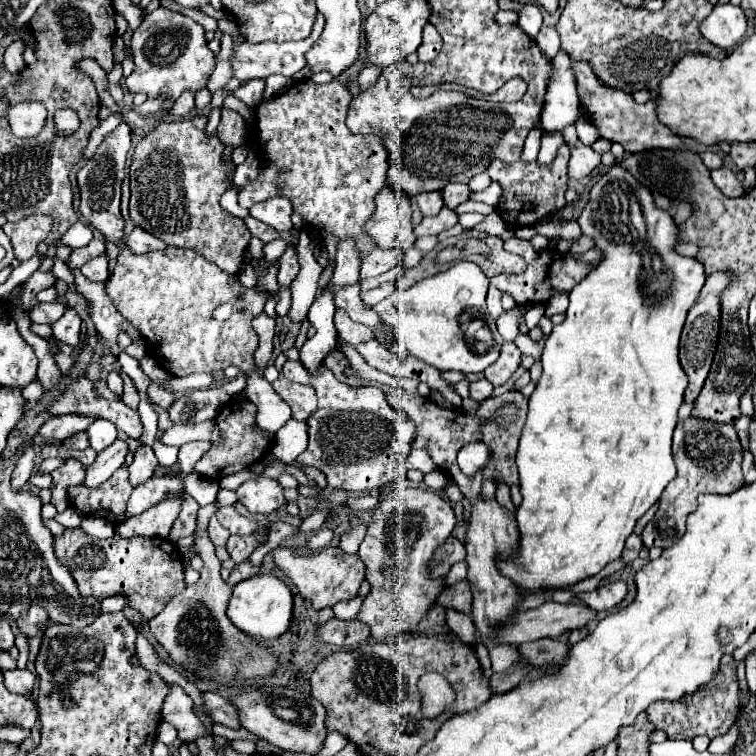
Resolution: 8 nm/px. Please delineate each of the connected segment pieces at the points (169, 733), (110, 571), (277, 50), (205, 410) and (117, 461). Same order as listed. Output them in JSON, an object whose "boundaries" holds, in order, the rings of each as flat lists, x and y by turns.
{"boundaries":[[[161,722,161,724,157,726,157,740,161,740,163,744,169,746,171,742,175,742,175,738,177,738,177,730,175,730,173,724]],[[67,528,63,534,53,536,53,550,59,558,61,564,65,564,71,570,71,576,79,588,79,594,83,598,91,596,97,600,109,598,109,596,123,596,127,600,127,604,131,608,135,608,141,616,143,622,149,622,155,614,159,614,167,602,185,590,185,580,183,580,183,562,181,562,181,554,177,550,177,546,167,540,167,538,145,538,145,536,133,536,133,538,91,538,87,532,83,532,81,528]],[[319,14,317,18,317,24,313,26,313,32,305,38,305,40,299,40,299,42,261,42,261,44,249,44,249,42,243,42,239,46,235,46,235,56,233,56,233,70,235,70,235,78,247,82,251,78,261,78,265,80,267,76,271,74,281,74,281,76,287,76,291,78,293,74,297,74,303,66,305,66,305,52,315,44,315,40,319,38,319,32,323,30,323,22,325,18]],[[237,376,235,380,223,382,223,386,213,386,207,390,193,390,181,394,169,408,169,418,173,424,197,424,213,420,221,406,231,400,231,394,237,394,245,388,247,376]],[[117,440,115,444,111,444,105,452,99,452,97,458,95,458,95,462,87,468,87,476,85,476,83,484,87,488,101,486,123,464,125,454,127,454,127,444,121,442,121,440]]]}

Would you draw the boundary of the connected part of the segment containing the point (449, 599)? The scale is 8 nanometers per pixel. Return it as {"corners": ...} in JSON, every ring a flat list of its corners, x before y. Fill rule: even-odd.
{"corners":[[461,580,461,582,445,588,437,598,439,598,437,604,441,604,441,606,451,606,451,608,467,614,467,616,471,614,471,600,473,600,473,596,471,596,467,580]]}

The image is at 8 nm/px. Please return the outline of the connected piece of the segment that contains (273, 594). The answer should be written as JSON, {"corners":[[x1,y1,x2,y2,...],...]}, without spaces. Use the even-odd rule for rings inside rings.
{"corners":[[253,576,237,582,227,604,229,620,245,634,259,640,273,640,287,632,291,624,291,610,293,610,291,590,275,576]]}

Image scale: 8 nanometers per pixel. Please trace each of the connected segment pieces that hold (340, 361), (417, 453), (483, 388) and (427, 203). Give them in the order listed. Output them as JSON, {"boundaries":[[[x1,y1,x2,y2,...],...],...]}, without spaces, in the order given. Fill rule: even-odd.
{"boundaries":[[[333,350,333,352,329,352,325,358,323,358,323,366,325,368,329,368,333,374,335,374,335,378,337,380,341,380,341,382,345,382,345,384,349,384,349,386,357,386,357,380,355,378,345,378,343,376,343,370,347,368,347,358,343,356,343,352,341,350]],[[411,450,409,456,403,462,405,468,409,470,419,470,419,472,433,472,435,464,433,460,429,460,429,454,425,450]],[[481,378,481,380,477,380,477,382,473,382,473,384,469,386,469,394,471,394,471,398,477,400,477,402,487,400,487,398,491,396,491,392,493,392,493,386,491,386,489,380,485,380,485,378]],[[423,192,423,194,417,194,415,200,417,200,423,216,435,216,443,208,443,200,441,200,439,192,429,192,429,194]]]}

